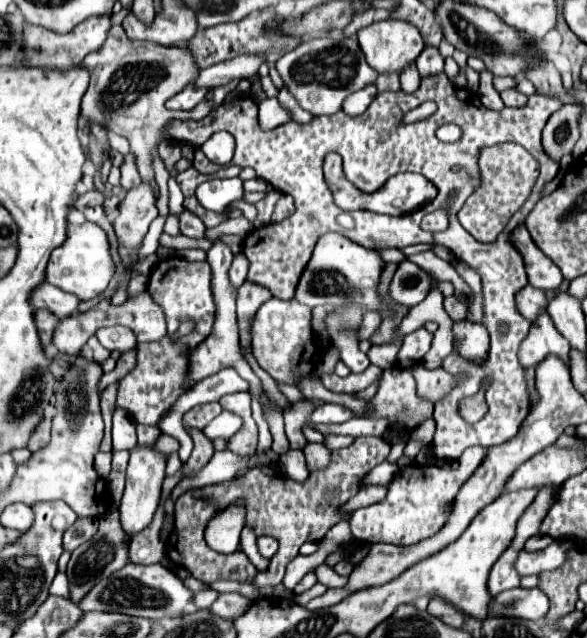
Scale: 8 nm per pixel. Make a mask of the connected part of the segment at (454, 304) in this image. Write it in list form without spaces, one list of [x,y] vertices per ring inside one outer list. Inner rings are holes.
[[[456,297],[446,299],[446,301],[444,301],[444,309],[446,309],[446,313],[448,313],[454,321],[458,321],[458,319],[466,317],[466,313],[468,313],[468,305],[466,305],[464,301],[456,299]]]

